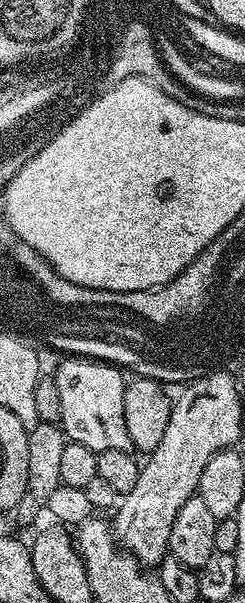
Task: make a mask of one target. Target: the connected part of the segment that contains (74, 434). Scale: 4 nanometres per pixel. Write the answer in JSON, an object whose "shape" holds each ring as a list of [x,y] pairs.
{"shape":[[[67,356],[58,365],[58,373],[53,374],[56,387],[60,391],[60,415],[62,420],[62,432],[69,440],[80,443],[84,447],[93,449],[100,454],[109,449],[131,448],[128,427],[124,427],[124,391],[127,378],[122,378],[123,370],[115,364],[109,364],[101,360],[87,359],[82,356]]]}

